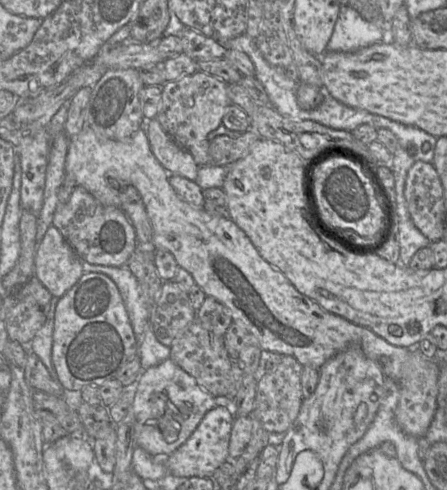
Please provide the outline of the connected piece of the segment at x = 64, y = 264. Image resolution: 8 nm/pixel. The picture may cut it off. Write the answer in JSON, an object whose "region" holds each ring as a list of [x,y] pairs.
{"region":[[[51,225],[36,249],[34,276],[57,298],[84,274],[82,260],[60,231]]]}

